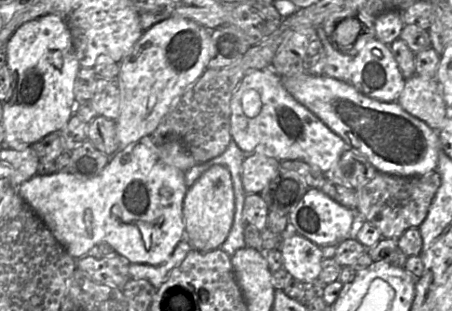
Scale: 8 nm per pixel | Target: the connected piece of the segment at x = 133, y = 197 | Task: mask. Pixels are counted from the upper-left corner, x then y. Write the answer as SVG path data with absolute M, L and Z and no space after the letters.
M138 142L111 156L101 174L93 179L80 180L69 172L36 174L22 183L16 191L74 259L85 257L94 245L106 243L131 264L161 266L185 238L183 202L188 188L184 175L183 171L164 164L147 145Z

